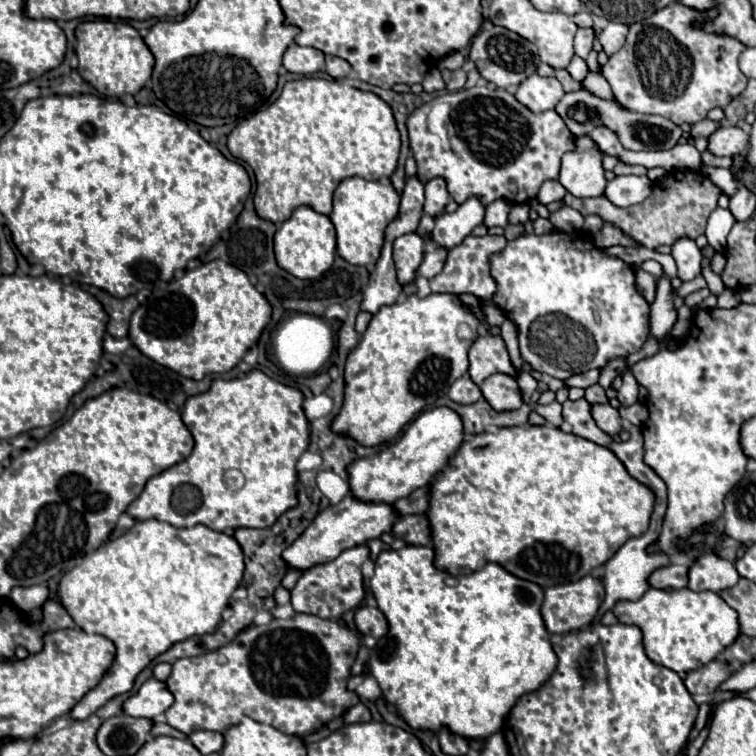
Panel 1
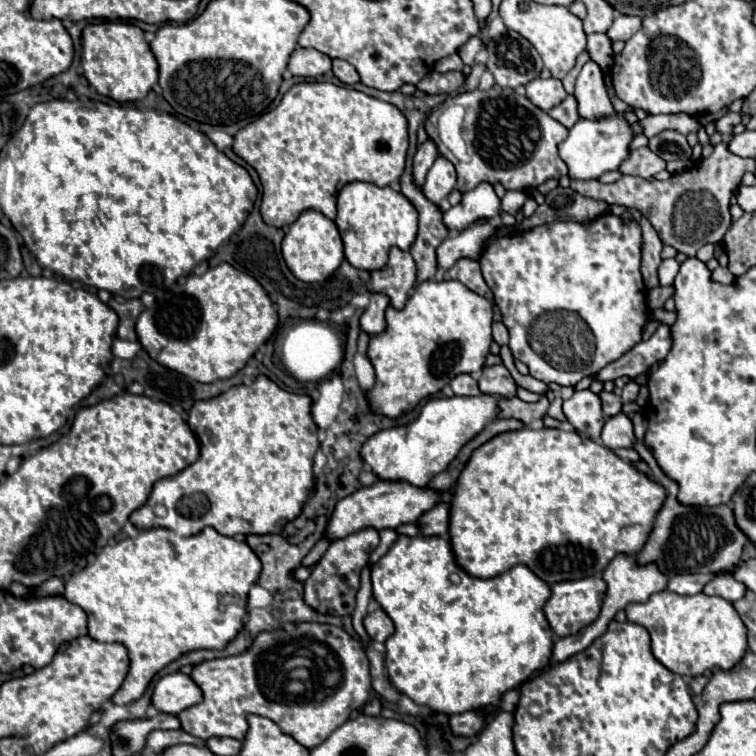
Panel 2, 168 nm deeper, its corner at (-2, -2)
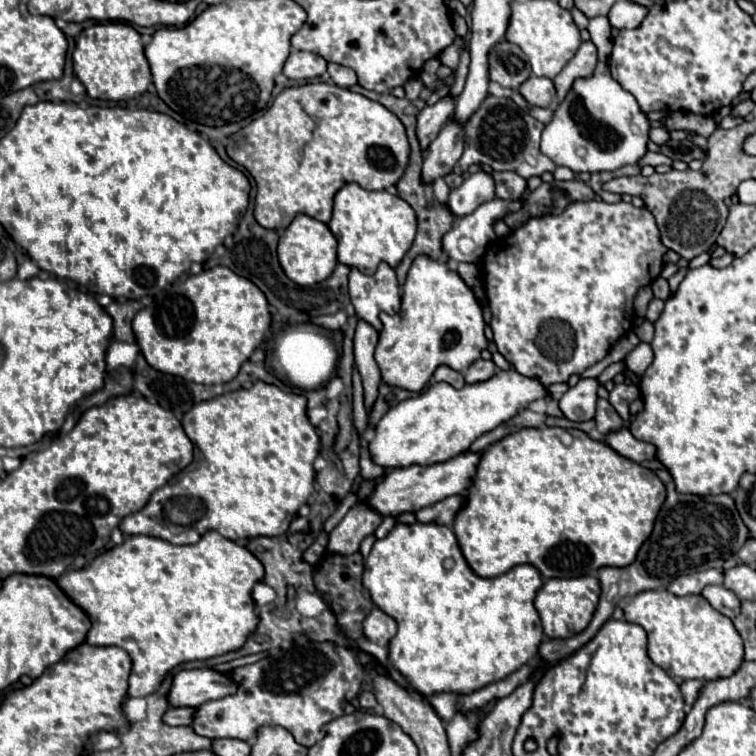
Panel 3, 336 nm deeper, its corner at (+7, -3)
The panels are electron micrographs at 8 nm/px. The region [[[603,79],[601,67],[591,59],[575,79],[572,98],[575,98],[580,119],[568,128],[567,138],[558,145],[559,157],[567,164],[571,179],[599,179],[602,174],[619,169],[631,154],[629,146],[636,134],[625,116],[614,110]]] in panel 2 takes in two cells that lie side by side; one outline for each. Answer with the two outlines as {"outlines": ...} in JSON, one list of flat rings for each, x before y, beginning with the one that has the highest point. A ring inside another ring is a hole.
{"outlines":[[[590,59,582,66,575,79,572,95,577,104,579,117,595,119,615,113,603,79,604,72,593,60]],[[615,111,611,116,595,119,580,117,578,122,568,128,567,138,558,145,558,154,567,164,571,179,599,179,602,174,619,169,621,163,629,158,629,146,635,135,632,124,625,120,621,112]]]}

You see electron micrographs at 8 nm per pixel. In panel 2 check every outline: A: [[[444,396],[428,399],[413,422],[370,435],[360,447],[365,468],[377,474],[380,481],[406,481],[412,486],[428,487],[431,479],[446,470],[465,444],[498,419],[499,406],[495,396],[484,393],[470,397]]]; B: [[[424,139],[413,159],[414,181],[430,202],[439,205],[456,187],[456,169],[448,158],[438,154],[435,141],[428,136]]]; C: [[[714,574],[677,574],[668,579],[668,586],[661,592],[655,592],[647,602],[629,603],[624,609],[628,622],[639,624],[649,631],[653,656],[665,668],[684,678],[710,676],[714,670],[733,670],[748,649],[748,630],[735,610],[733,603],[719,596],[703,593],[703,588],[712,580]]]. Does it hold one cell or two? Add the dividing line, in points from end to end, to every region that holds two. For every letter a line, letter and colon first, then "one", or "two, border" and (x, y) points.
A: one
B: two, border (439, 155), (426, 172), (421, 187)
C: two, border (666, 589), (682, 594), (694, 594), (701, 591)

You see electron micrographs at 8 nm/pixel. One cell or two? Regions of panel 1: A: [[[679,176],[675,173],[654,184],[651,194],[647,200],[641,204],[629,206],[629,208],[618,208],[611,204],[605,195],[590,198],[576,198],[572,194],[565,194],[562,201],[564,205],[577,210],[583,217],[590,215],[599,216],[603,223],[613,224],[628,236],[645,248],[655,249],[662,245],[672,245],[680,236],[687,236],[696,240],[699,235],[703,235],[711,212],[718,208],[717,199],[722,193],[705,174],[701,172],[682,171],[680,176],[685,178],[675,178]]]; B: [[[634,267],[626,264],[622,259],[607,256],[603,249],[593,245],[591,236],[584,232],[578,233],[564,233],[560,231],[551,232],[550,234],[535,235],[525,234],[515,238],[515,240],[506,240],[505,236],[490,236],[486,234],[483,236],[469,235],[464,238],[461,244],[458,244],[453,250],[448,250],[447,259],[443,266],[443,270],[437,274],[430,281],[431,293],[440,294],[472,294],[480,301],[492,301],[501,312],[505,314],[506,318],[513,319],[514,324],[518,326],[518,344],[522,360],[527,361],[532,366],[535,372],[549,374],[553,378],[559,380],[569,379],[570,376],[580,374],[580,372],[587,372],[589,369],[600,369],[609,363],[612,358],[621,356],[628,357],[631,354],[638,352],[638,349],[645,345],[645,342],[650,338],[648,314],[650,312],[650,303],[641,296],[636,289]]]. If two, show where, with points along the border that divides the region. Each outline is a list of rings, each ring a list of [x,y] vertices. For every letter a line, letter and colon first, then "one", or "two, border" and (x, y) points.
A: one
B: two, border (508, 241), (504, 248), (489, 258), (490, 275), (496, 283), (492, 300)

